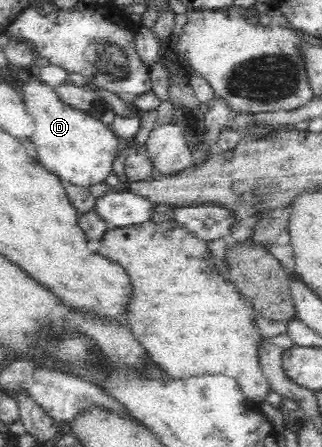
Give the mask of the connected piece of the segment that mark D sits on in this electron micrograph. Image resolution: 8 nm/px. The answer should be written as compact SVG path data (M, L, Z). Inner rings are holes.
M39 78L26 79L26 85L23 81L22 90L24 101L36 122L36 131L30 142L37 150L37 161L56 174L63 183L88 188L106 181L106 177L112 173L116 153L123 145L114 131L90 114L62 103L53 88Z

